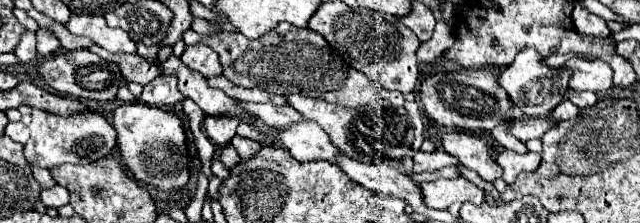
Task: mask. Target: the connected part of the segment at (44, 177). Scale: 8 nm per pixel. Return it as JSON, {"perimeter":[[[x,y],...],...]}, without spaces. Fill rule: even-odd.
{"perimeter":[[[31,165],[31,169],[33,169],[33,177],[35,177],[41,185],[45,185],[45,187],[53,187],[53,185],[55,185],[49,169],[41,169],[41,167],[35,167],[35,165]]]}

